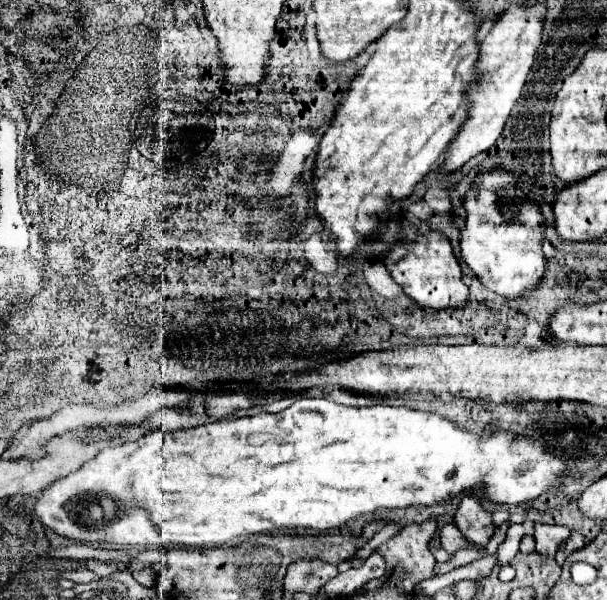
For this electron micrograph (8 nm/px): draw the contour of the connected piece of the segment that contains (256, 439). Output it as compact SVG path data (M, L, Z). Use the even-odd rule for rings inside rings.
M299 398L293 402L287 410L277 412L277 414L255 414L255 416L245 416L245 418L235 418L227 422L211 422L207 426L199 426L199 430L177 430L177 432L163 432L163 430L153 430L147 434L147 438L141 438L139 442L129 442L123 446L107 448L99 452L93 460L85 462L75 474L69 474L67 478L61 478L59 482L53 482L47 490L43 490L41 498L37 500L35 506L35 516L51 530L55 530L61 536L79 540L79 542L111 542L111 544L121 544L121 546L142 546L145 548L165 548L170 546L187 549L215 549L229 544L231 540L247 534L271 534L275 530L293 530L293 528L309 528L315 532L327 532L333 528L343 526L345 522L363 516L363 514L373 514L381 510L397 510L397 508L409 508L409 506L435 506L441 502L447 502L449 498L455 498L459 494L477 494L479 498L485 498L493 504L527 504L531 500L537 500L545 492L557 492L561 488L563 476L571 470L569 458L565 456L555 456L551 450L545 446L543 438L525 438L525 436L513 436L509 432L497 432L491 436L475 436L465 430L461 430L455 422L451 422L445 416L433 414L433 412L421 412L421 410L411 410L405 406L371 406L371 408L351 408L343 404L335 404L325 398ZM85 494L97 494L101 496L111 496L121 500L123 512L115 522L105 522L101 528L85 528L81 526L73 516L71 516L71 502L75 498L81 498Z

